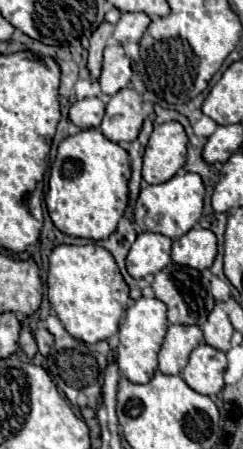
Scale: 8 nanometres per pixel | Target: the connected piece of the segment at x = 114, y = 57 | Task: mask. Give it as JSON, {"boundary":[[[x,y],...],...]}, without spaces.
{"boundary":[[[112,44],[104,50],[102,60],[102,74],[100,74],[100,86],[104,94],[116,94],[118,90],[126,88],[132,78],[130,58],[126,56],[124,48],[120,44]]]}

